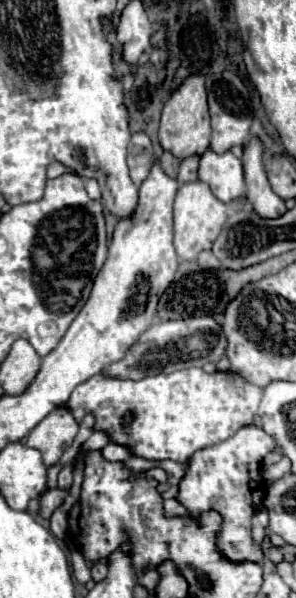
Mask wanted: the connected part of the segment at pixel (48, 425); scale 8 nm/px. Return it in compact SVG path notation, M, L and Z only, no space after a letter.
M58 406L28 434L26 444L42 452L46 466L54 466L64 450L72 446L76 434L78 424L70 416L70 410L66 406Z

